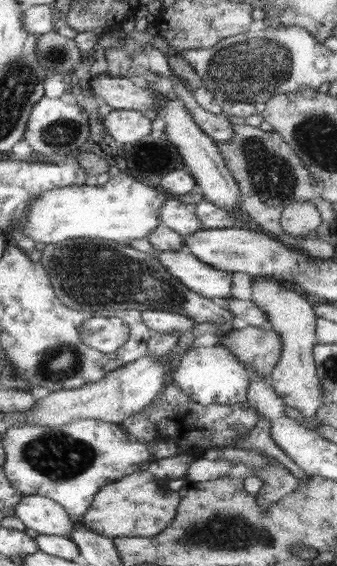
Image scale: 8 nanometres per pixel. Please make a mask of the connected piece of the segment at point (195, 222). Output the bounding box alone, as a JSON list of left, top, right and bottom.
[162,196,206,237]

